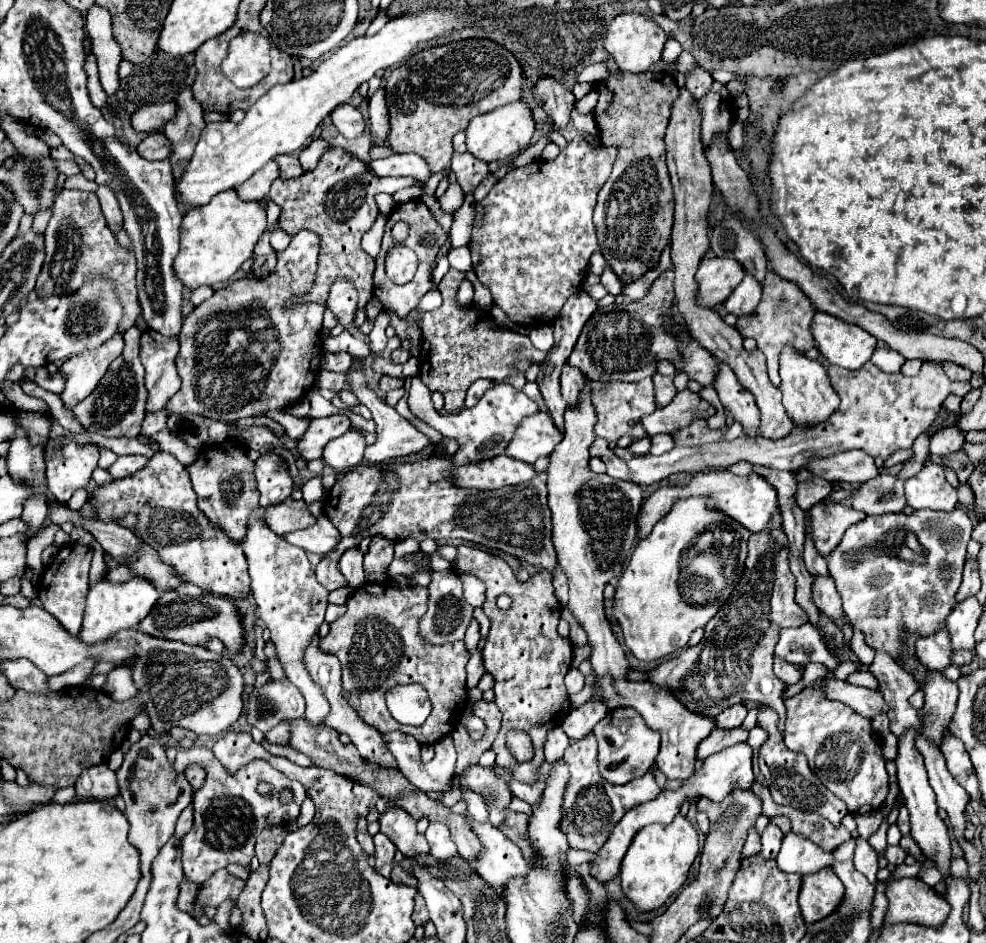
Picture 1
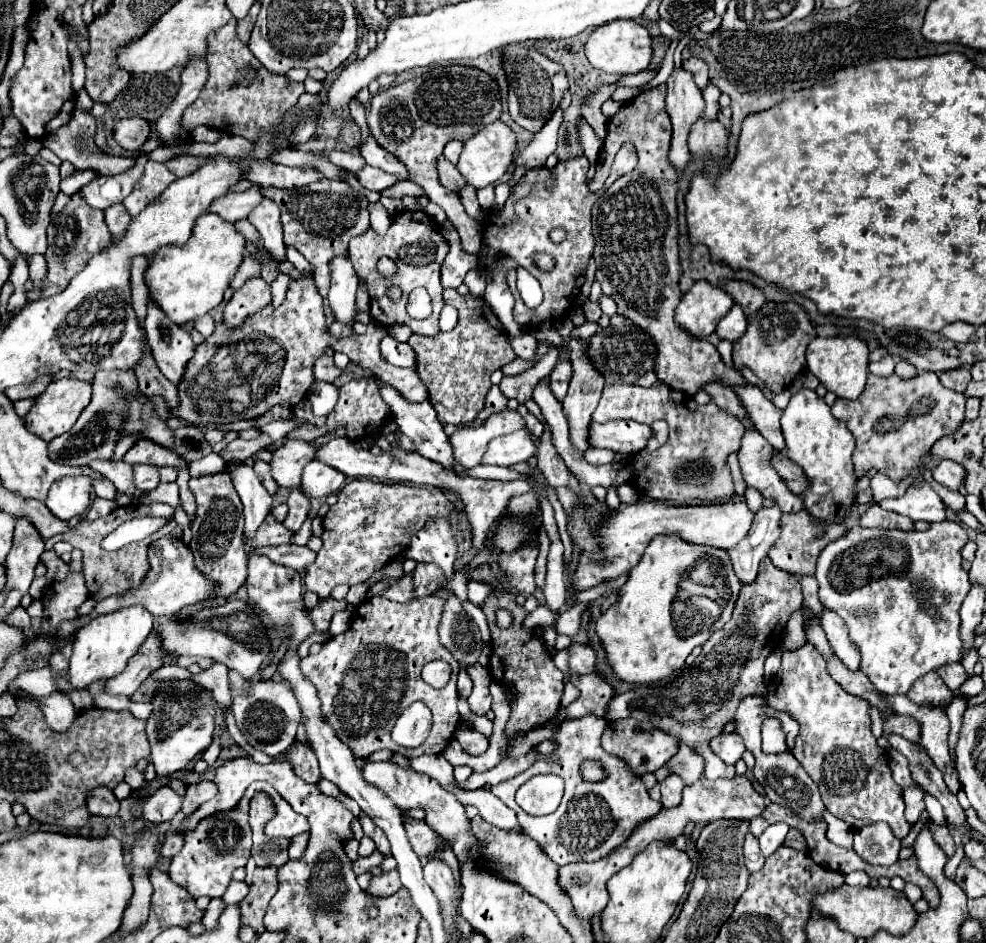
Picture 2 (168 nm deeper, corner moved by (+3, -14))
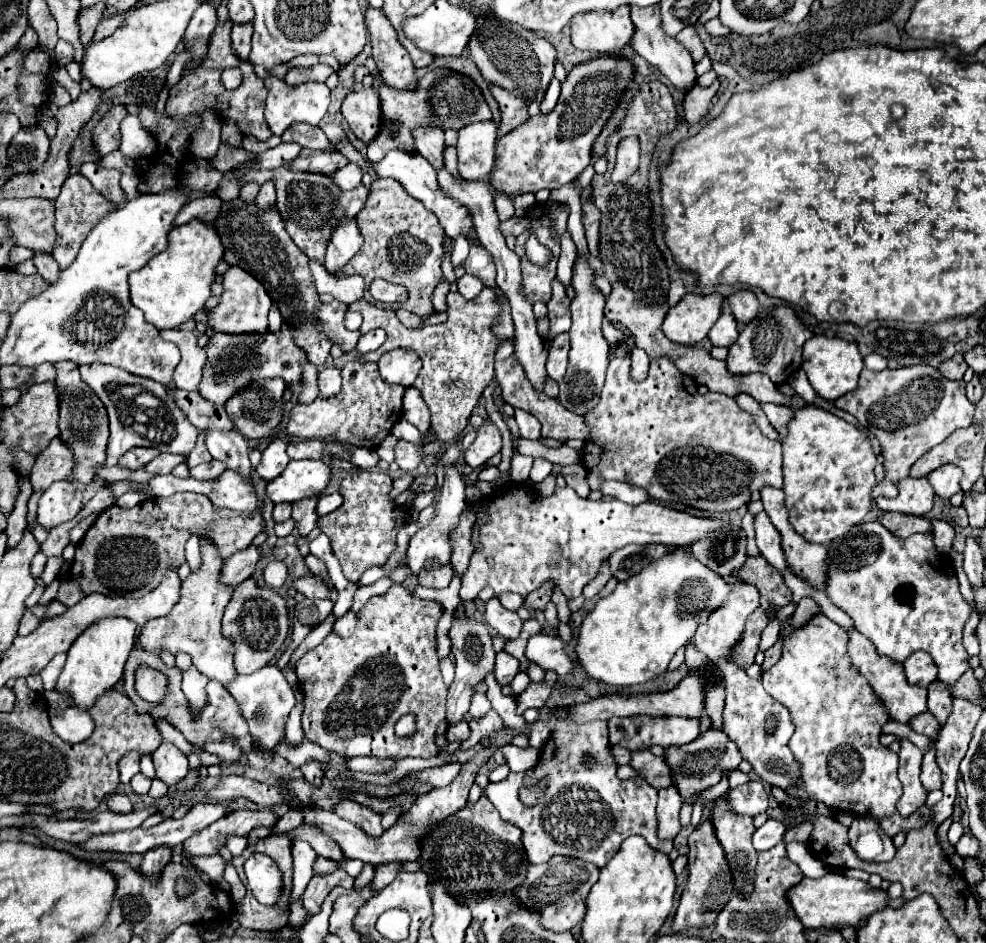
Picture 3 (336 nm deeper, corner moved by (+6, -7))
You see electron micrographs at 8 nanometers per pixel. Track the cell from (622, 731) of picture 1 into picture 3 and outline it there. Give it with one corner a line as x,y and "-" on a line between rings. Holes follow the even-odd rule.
612,717
608,721
610,743
636,751
640,745
686,745
700,735
700,719
688,717

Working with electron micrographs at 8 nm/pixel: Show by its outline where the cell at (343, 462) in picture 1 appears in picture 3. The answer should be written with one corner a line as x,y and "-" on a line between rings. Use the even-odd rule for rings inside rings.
290,461
288,467
266,483
266,495
272,503
294,503
322,493
328,487
330,471
322,461

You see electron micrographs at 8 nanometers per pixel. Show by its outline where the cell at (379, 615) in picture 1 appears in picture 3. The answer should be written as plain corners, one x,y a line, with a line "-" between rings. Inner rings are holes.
394,585
390,591
386,591
384,595
376,595
372,597
356,615
356,631
350,635
350,637
340,637
336,633
330,633
318,647
314,647
312,651
308,651
296,665
296,675
298,675
298,681
300,681
300,689
304,693
304,713
302,713
302,729
304,729
304,735
306,739
318,743
320,747
324,747
326,751
332,751
332,753
338,753
340,757
344,759
350,759
350,757
376,757
376,759
404,759
404,757
422,757
422,759
428,759
428,757
434,757
438,753
438,747
436,747
436,725
440,721
446,719
446,693
448,693
448,687
444,685
442,681
442,675
440,675
440,669
438,669
438,653
436,653
436,625
438,625
438,619
442,617
442,607
440,603
436,601
428,601
428,599
418,599
414,595
410,595
402,585
-
404,713
412,713
416,717
416,731
408,737
398,737
394,733
394,725
396,721
404,715

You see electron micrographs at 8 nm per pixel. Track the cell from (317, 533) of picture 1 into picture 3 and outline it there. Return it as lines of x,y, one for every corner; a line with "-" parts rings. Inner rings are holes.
254,545
232,555
230,559
226,559
222,563
220,583
224,583
226,587
232,587
232,589
238,587
244,579
248,579
254,573
258,559
260,559
260,547
254,547

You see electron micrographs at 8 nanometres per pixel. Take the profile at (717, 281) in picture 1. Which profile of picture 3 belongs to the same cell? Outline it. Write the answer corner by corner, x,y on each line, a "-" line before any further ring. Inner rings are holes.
684,295
664,319
664,335
678,345
696,345
702,341
722,313
722,297
712,295

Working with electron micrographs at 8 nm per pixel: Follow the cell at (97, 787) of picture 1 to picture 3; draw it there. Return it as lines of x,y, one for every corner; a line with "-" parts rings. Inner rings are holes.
114,793
106,799
106,805
110,811
114,813
130,813
132,811
132,803
126,795
120,795
120,793

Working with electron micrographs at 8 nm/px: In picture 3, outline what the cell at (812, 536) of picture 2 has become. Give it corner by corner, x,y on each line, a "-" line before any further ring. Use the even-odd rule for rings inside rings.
764,511
754,517
754,529
756,529
756,543
758,543
758,549
764,555
764,559
778,571
786,569
788,565
784,565
780,535
776,535
776,529
772,527
772,523
770,523
768,515
764,515

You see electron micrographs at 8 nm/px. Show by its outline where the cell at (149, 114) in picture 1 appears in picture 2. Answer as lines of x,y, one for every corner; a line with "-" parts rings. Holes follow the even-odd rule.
125,118
115,124
115,140
125,150
137,150
149,136
151,126
143,118

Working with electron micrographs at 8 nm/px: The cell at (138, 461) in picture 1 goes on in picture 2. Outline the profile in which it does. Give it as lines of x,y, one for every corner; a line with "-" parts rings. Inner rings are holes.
137,464
137,466
133,468
133,484
135,484
139,490
153,490
153,488
157,488
157,484
159,484
157,468
155,468
155,466

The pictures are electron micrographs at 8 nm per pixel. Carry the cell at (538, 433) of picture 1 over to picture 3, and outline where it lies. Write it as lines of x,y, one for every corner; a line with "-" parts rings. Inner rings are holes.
482,425
478,429
478,437
474,443
464,451
464,461
470,467
480,467
484,461
488,461
492,455
496,455
502,449
502,435
496,425

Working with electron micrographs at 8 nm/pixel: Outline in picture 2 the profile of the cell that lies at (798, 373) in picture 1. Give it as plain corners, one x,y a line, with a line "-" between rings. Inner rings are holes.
801,388
791,396
781,416
781,428
787,444
787,456
801,466
811,480
811,488
803,492
805,508
811,512
811,516
823,522
841,522
855,502
857,478
851,462
855,448
853,434
831,414
827,402
809,388

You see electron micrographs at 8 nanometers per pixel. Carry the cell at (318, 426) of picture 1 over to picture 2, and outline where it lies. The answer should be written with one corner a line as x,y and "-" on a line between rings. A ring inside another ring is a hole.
287,440
281,448
273,452
273,478
279,482
279,486
285,488
297,488
301,484
303,468
315,458
319,450
317,442
305,442
305,440

